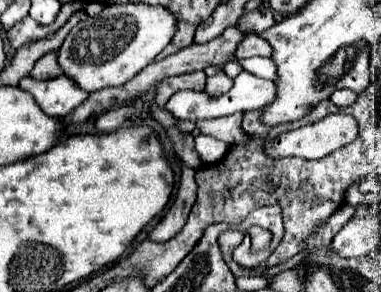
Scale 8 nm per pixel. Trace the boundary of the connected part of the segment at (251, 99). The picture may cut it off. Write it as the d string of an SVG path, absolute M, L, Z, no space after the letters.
M242 70L236 80L234 80L234 86L226 92L226 94L220 94L220 96L210 96L206 92L194 92L194 90L182 90L182 92L176 92L168 102L166 102L166 108L176 120L189 120L196 122L199 119L204 118L216 118L226 116L235 112L245 113L247 111L258 110L258 108L264 108L272 96L276 94L276 86L274 82L270 80L262 80L246 70Z

